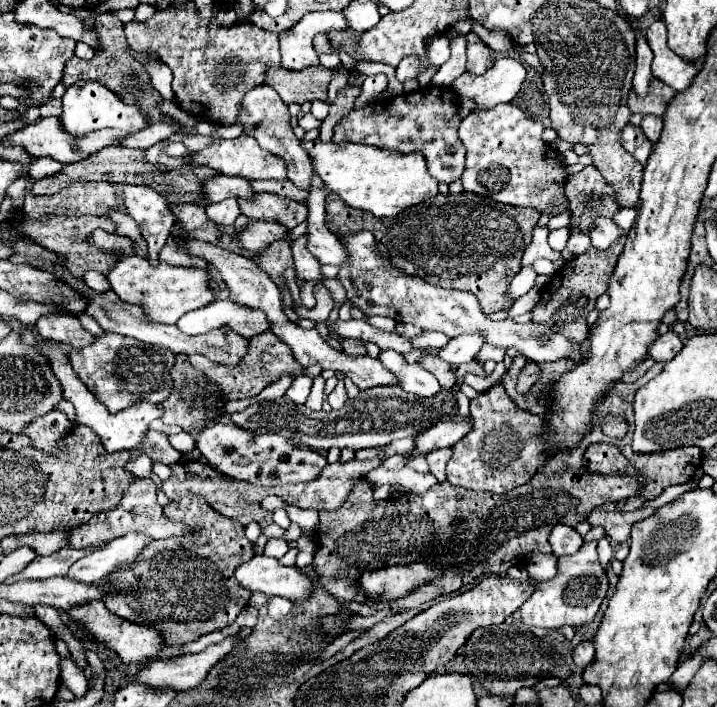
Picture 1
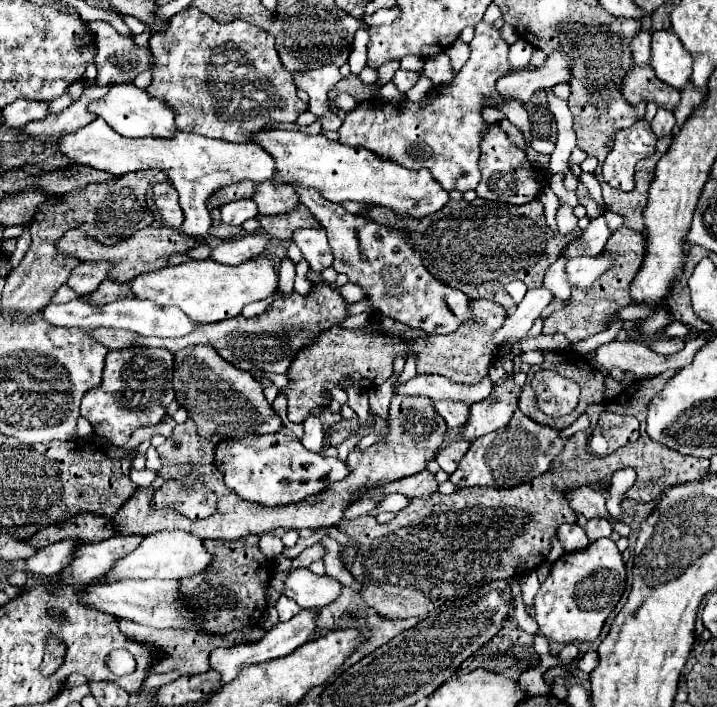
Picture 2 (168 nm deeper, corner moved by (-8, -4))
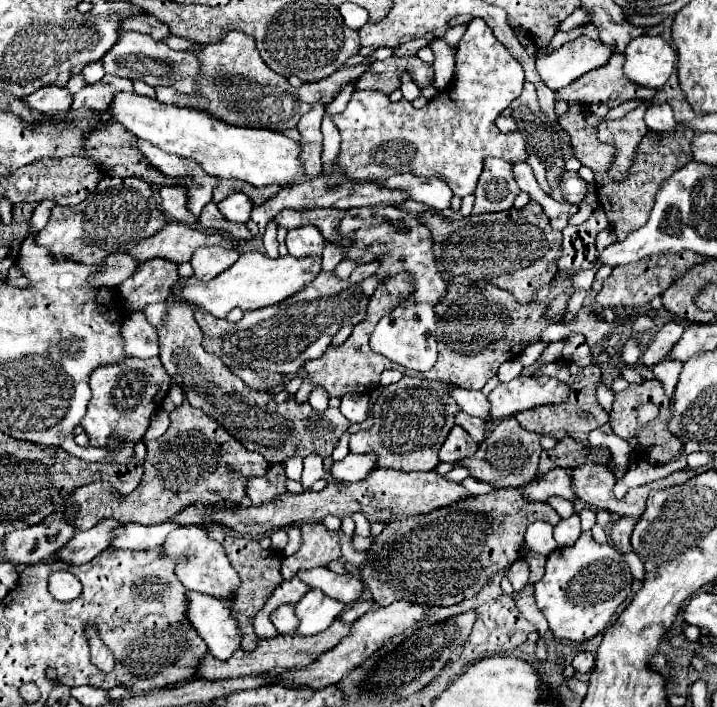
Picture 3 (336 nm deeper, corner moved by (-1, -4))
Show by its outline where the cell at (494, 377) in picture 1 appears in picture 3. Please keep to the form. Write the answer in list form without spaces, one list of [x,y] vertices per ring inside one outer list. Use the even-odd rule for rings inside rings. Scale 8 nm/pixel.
[[[517,359],[505,361],[505,363],[499,367],[497,377],[499,377],[499,381],[511,381],[511,379],[515,379],[515,377],[521,373],[521,369],[523,369],[523,365],[521,365]]]

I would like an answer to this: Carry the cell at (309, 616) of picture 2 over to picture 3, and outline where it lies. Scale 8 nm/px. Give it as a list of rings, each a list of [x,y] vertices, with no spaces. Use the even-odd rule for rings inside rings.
[[[307,591],[295,603],[295,615],[299,619],[295,631],[299,635],[315,635],[319,631],[325,631],[339,617],[343,607],[343,603],[321,595],[321,591]]]

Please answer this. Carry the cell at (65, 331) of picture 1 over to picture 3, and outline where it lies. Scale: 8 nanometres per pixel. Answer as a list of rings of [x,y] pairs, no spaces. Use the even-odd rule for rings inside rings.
[[[141,311],[123,319],[121,341],[127,357],[147,359],[159,355],[159,335],[153,327],[149,327],[149,323],[145,323]]]

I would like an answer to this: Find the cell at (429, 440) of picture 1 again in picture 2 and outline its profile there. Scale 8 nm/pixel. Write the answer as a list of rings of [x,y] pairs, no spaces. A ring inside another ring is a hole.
[[[512,379],[496,385],[488,399],[474,403],[470,407],[470,419],[464,425],[460,437],[474,441],[490,431],[504,427],[518,409],[520,391],[522,387],[518,387]]]

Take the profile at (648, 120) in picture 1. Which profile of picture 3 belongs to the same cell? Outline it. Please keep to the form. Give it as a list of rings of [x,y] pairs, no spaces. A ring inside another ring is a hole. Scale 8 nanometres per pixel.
[[[667,103],[649,107],[645,113],[645,125],[651,131],[673,131],[675,127],[675,119],[673,119],[673,111]]]

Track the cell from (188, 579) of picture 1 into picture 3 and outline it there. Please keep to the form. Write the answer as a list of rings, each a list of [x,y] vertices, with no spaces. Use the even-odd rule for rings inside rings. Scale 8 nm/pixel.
[[[227,535],[225,539],[217,539],[221,545],[225,545],[225,553],[229,555],[229,561],[233,563],[235,571],[239,573],[241,577],[241,583],[239,587],[233,591],[233,597],[227,599],[229,601],[229,607],[231,607],[231,613],[233,613],[233,619],[237,621],[237,627],[241,631],[241,647],[253,647],[253,643],[257,643],[257,635],[253,631],[253,617],[255,613],[263,607],[263,603],[267,601],[267,597],[273,593],[273,589],[281,583],[281,573],[279,573],[279,567],[281,567],[281,559],[283,559],[283,553],[281,551],[273,551],[273,549],[263,549],[259,545],[259,541],[255,539],[247,539],[247,537],[231,537]]]

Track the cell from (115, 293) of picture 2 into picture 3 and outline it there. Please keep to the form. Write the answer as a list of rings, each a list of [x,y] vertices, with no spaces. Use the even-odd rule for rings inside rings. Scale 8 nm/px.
[[[167,259],[143,261],[115,291],[125,307],[141,311],[141,307],[169,299],[169,287],[177,283],[177,265]]]

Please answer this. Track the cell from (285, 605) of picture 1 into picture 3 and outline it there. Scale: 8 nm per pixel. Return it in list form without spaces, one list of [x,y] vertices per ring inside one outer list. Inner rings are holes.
[[[281,605],[271,613],[271,621],[275,625],[275,629],[283,635],[293,633],[297,627],[297,617],[293,615],[293,605]]]

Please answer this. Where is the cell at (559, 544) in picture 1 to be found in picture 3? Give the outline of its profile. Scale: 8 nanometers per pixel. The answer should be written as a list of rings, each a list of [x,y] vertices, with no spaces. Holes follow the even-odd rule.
[[[571,515],[569,519],[561,519],[555,525],[555,541],[559,543],[559,547],[569,547],[573,545],[581,535],[581,527],[579,527],[579,515]]]

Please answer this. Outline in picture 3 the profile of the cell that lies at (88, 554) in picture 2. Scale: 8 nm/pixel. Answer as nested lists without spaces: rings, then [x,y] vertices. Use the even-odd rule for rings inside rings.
[[[173,521],[157,523],[157,525],[119,525],[113,531],[111,549],[131,549],[131,551],[143,551],[143,549],[155,549],[159,547],[169,531],[177,529]]]

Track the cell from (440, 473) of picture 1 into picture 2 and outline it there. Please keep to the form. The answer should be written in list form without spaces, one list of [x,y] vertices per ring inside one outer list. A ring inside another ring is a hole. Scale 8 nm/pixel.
[[[456,439],[452,441],[450,445],[446,445],[444,449],[438,451],[436,455],[436,461],[438,465],[446,471],[446,473],[454,473],[460,459],[466,455],[466,451],[470,449],[470,441],[464,441],[464,439]]]

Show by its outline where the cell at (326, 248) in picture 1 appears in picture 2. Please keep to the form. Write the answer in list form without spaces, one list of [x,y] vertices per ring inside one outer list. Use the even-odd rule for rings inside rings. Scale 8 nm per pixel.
[[[300,229],[296,231],[292,241],[300,247],[304,259],[310,263],[310,269],[324,271],[326,267],[330,267],[332,251],[324,229]]]

